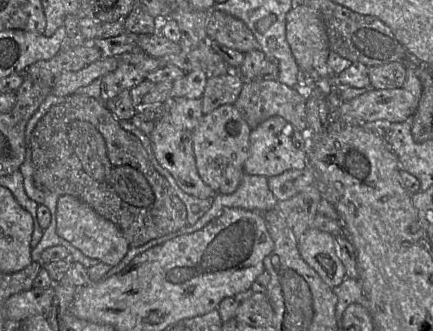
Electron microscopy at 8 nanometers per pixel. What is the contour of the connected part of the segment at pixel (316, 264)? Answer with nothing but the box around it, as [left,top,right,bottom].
[298,228,347,288]

